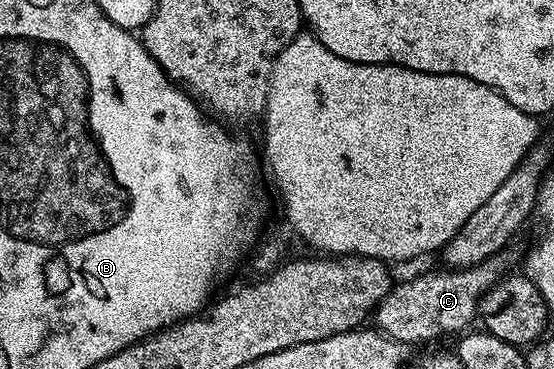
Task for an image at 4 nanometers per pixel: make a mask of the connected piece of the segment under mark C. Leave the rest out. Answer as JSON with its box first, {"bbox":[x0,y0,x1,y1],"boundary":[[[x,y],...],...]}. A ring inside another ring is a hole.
{"bbox":[374,259,502,347],"boundary":[[[490,259],[468,269],[443,267],[440,273],[423,273],[412,281],[403,281],[400,285],[398,282],[375,310],[374,324],[383,336],[409,347],[421,341],[435,341],[457,329],[466,330],[471,317],[473,321],[476,316],[479,301],[500,280],[502,269],[499,259]]]}

